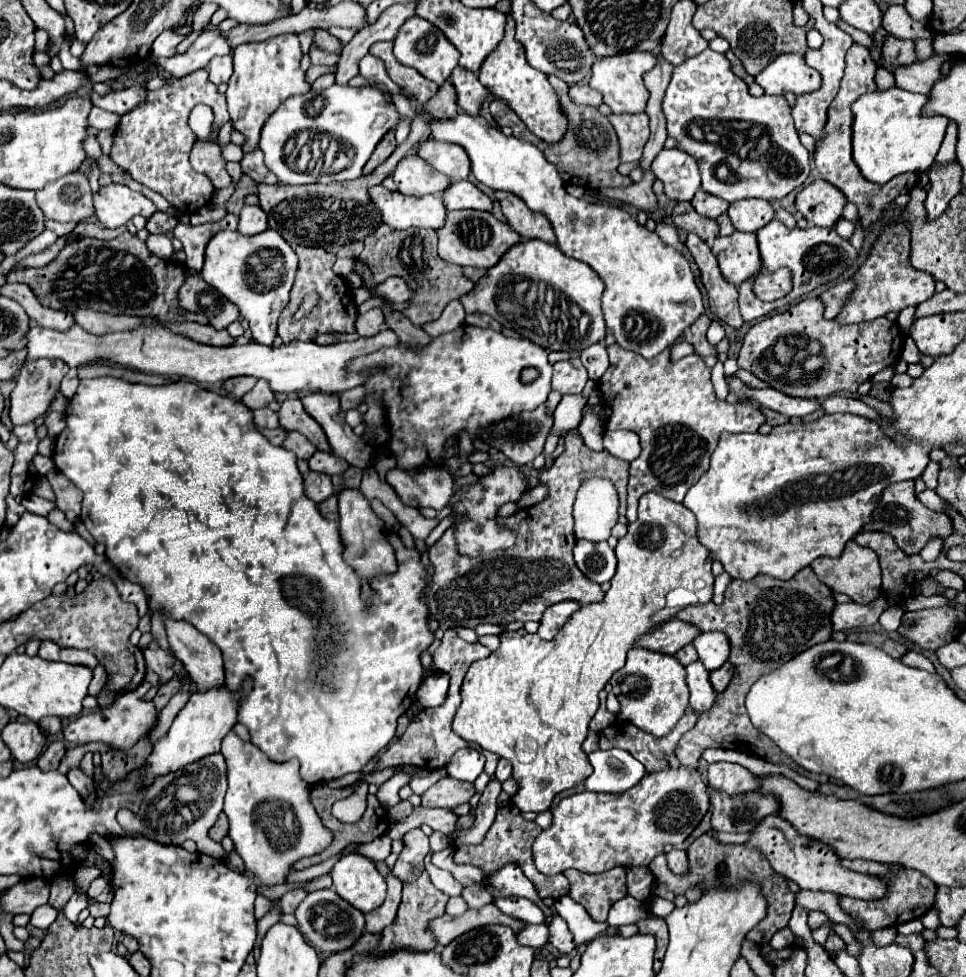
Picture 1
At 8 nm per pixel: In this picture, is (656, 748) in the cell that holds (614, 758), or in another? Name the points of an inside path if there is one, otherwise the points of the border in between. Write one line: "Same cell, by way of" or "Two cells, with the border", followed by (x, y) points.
Two cells, with the border (599, 750), (623, 749), (630, 753), (630, 755), (633, 755), (638, 761), (641, 761), (647, 772)

